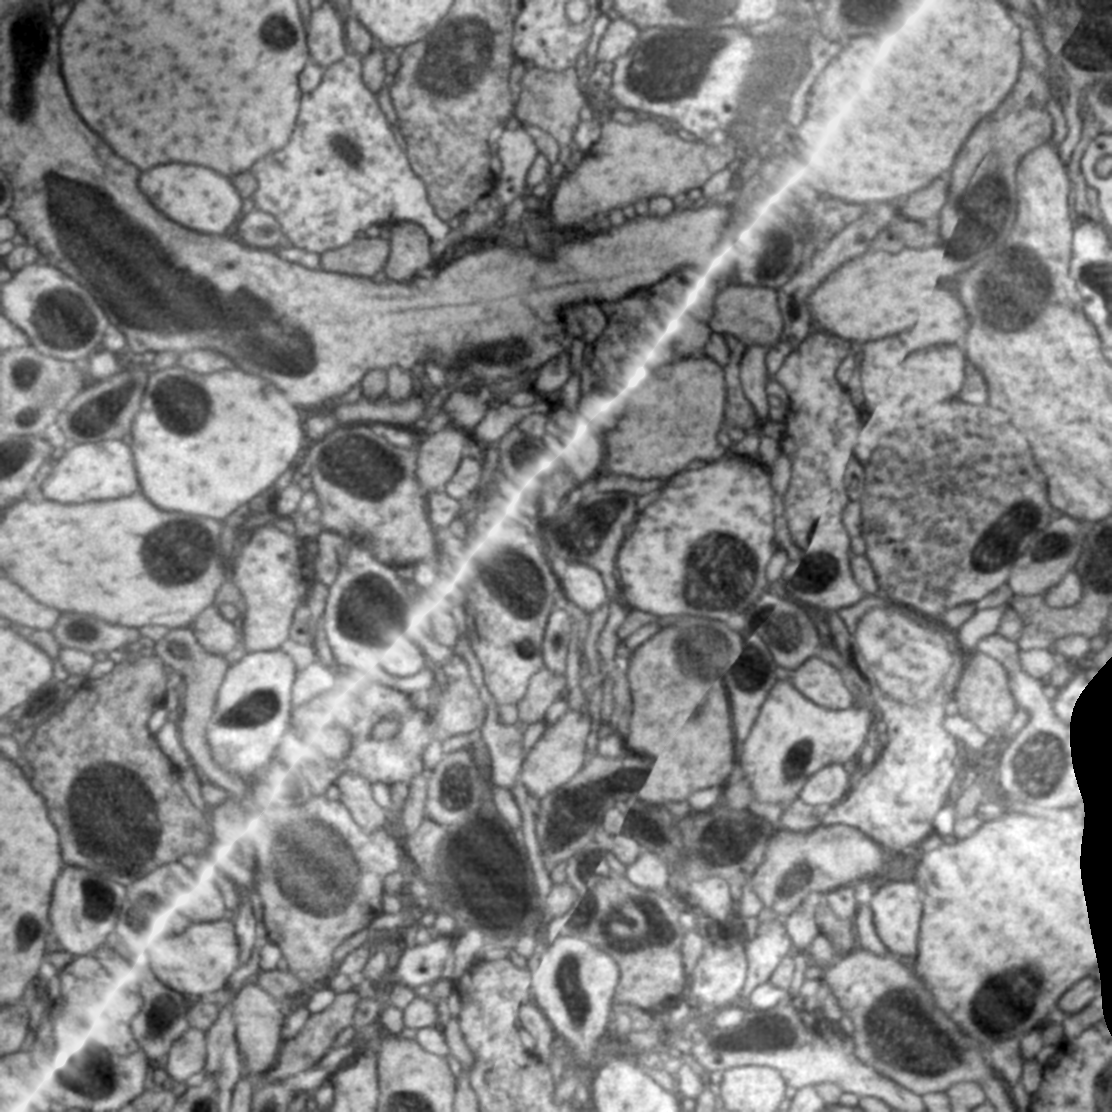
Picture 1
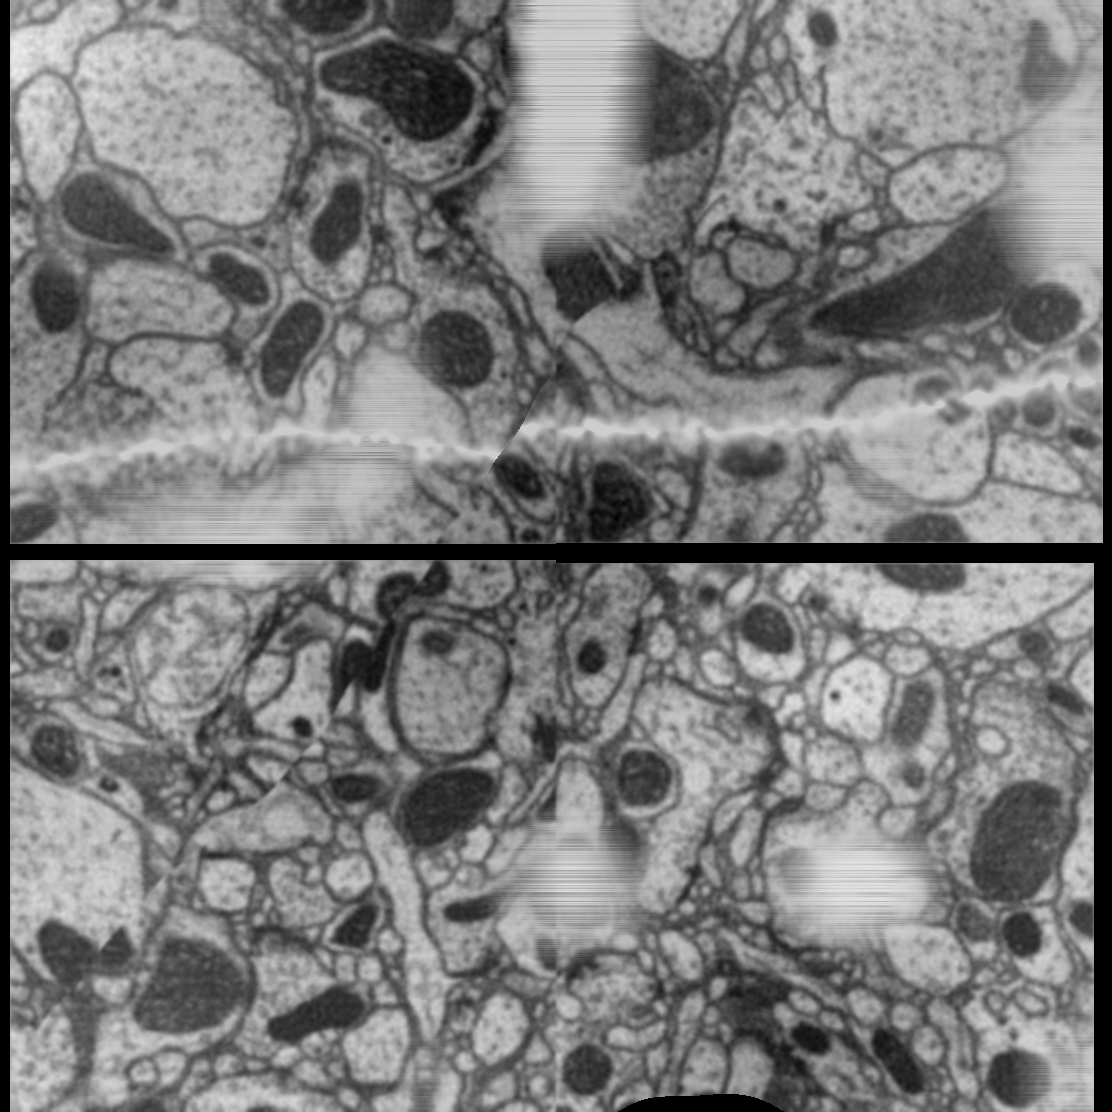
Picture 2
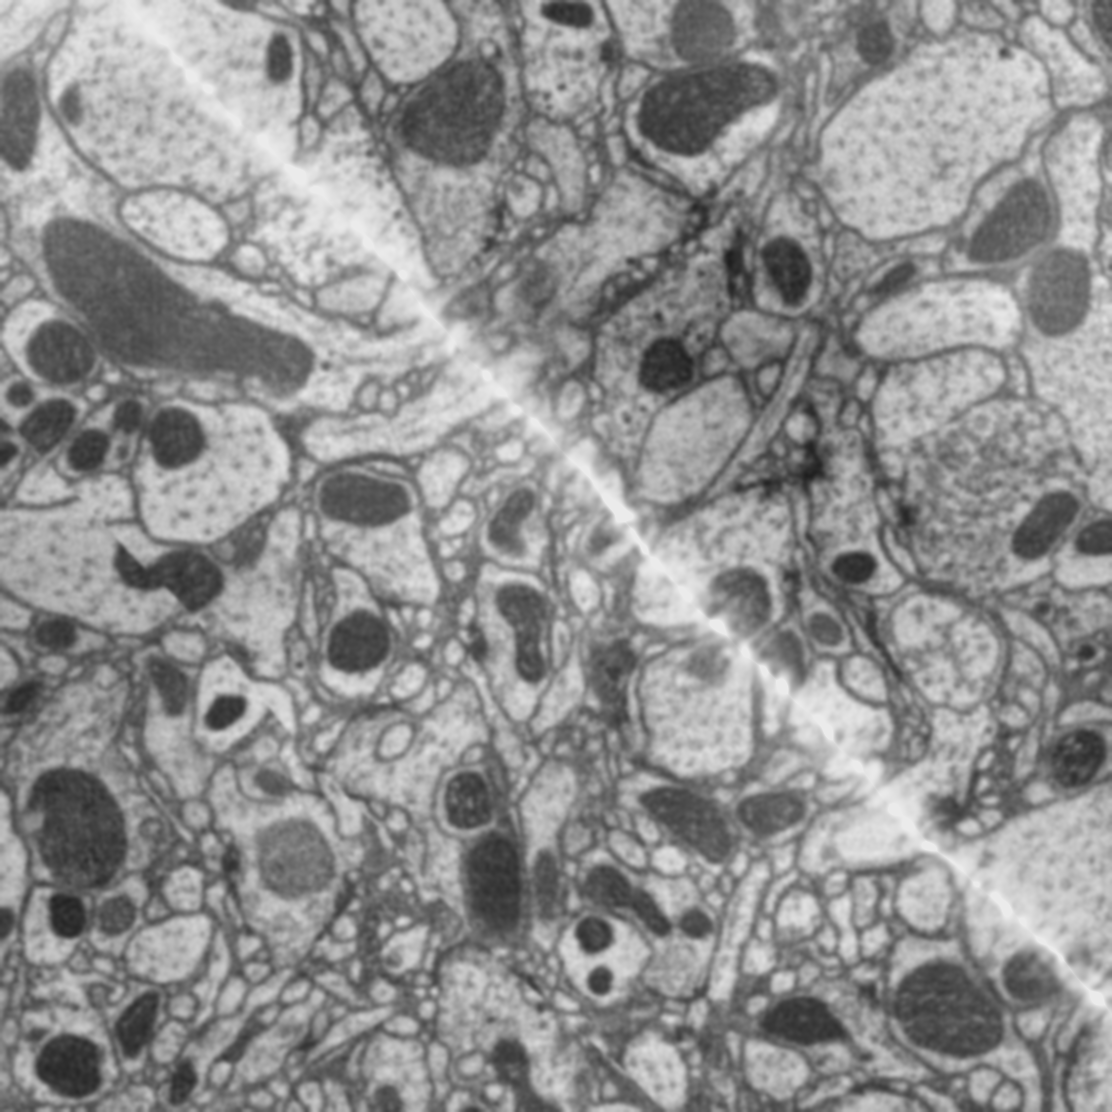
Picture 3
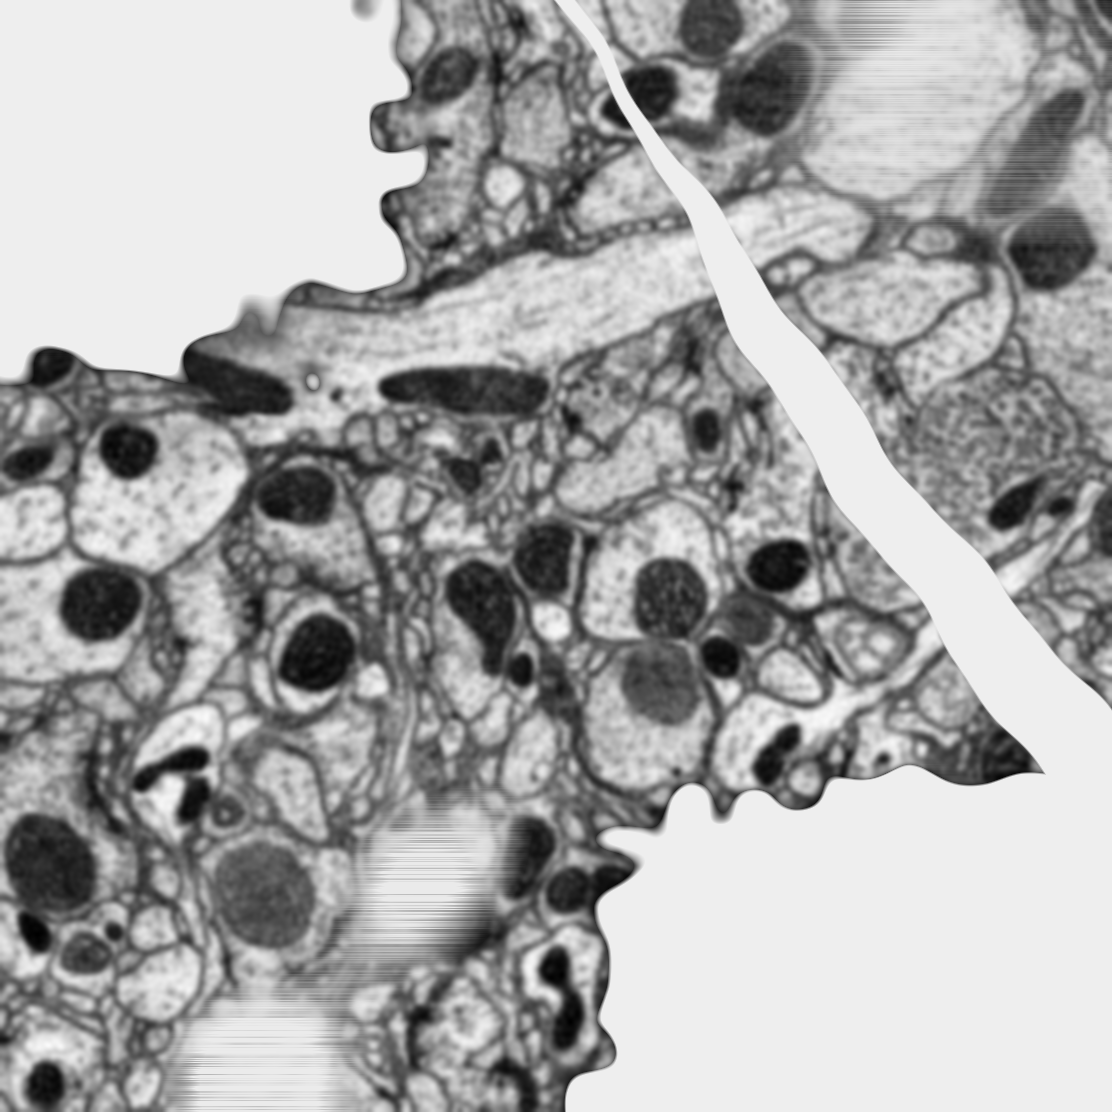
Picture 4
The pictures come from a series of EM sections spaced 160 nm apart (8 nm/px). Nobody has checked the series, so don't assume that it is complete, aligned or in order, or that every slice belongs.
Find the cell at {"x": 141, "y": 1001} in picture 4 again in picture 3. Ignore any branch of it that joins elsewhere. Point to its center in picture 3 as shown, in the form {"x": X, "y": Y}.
{"x": 163, "y": 953}

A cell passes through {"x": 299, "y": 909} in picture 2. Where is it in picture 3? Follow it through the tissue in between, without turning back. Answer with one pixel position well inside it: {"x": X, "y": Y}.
{"x": 864, "y": 888}

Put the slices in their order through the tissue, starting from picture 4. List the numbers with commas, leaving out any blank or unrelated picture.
4, 1, 3, 2

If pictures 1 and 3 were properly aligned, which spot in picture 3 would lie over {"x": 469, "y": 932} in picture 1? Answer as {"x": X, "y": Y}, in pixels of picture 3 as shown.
{"x": 446, "y": 924}

